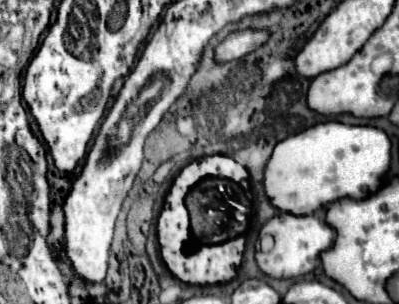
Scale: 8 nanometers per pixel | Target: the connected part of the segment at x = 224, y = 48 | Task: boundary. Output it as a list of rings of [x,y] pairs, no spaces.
[[[255,29],[255,31],[241,31],[241,33],[231,33],[217,49],[215,49],[215,57],[219,61],[229,61],[229,59],[237,59],[243,57],[251,51],[255,51],[259,45],[263,45],[267,41],[269,33],[265,29]]]

